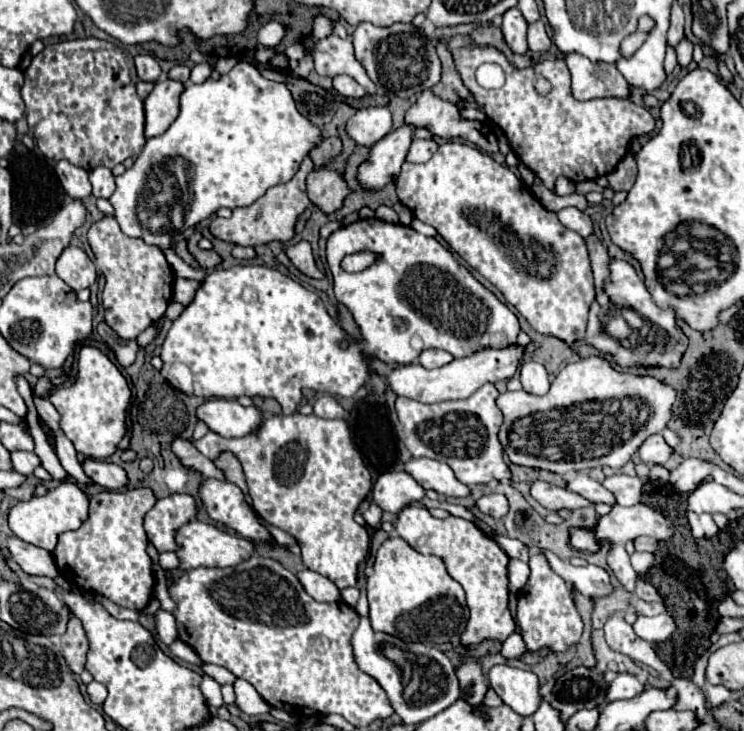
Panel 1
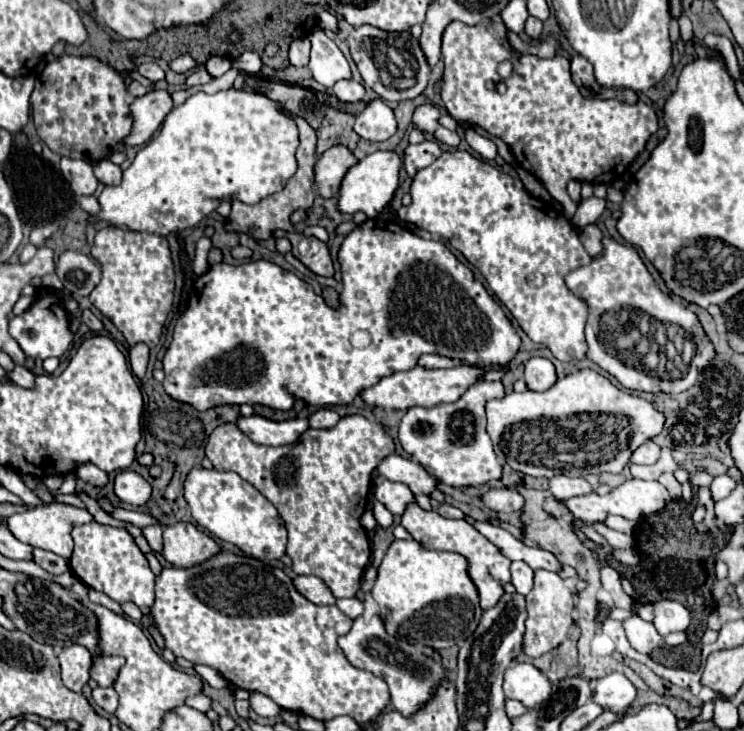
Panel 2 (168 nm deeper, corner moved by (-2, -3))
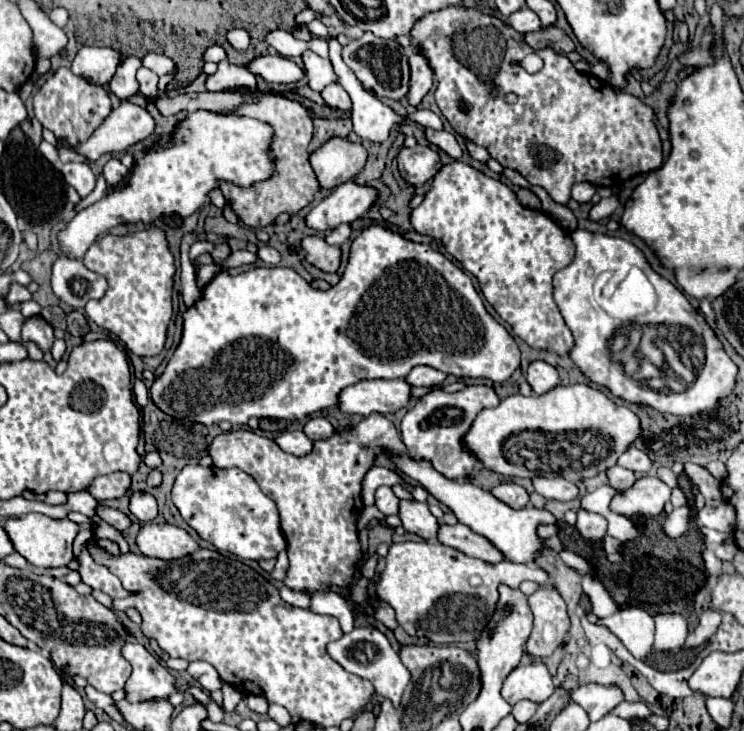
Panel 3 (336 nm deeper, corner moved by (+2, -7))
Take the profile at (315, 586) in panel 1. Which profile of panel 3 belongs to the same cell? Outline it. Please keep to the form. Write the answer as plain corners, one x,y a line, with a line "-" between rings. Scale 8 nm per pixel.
280,586
280,598
290,604
290,606
296,606
296,608
308,608
308,594
306,592
292,592
290,588
284,588

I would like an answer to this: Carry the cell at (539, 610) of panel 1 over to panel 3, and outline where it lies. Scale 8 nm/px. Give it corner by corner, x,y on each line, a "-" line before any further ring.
538,588
528,596
528,604
534,616
532,634
526,640
526,652
544,658
562,646
570,620
562,596
554,588

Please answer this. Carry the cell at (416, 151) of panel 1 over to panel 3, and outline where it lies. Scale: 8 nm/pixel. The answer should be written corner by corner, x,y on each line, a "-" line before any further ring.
428,146
402,148
398,154
398,170
414,186
424,186
440,170
440,158

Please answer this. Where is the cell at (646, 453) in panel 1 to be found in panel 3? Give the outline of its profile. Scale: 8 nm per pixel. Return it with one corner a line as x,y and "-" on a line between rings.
630,446
630,448
618,458
618,466
628,468
628,470
632,470
634,474
644,474
644,472
650,470
652,462
648,460
648,454
646,454
646,452
640,452
638,448

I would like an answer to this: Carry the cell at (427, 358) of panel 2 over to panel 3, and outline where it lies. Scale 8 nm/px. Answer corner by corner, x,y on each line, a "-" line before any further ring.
416,366
410,370
410,374
404,378
410,386
436,386
442,384
442,380
446,378
444,372
430,368
430,366

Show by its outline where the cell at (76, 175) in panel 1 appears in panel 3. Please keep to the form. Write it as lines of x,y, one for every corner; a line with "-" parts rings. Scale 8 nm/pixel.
66,162
62,166
62,174
64,174
66,182
70,186
74,186
82,198
88,196
96,186
96,176
94,176
92,168
84,162

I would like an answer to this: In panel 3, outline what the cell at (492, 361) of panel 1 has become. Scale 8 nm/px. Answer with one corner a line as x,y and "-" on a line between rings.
362,380
338,394
342,414
392,414
410,402
410,386
400,380

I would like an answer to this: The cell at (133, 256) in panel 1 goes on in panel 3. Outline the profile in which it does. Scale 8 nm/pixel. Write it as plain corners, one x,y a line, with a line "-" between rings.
148,226
124,236
108,234
92,244
82,262
108,280
106,294
84,306
86,316
100,328
116,334
136,356
146,358
160,354
172,318
172,286
176,274
166,234
158,226

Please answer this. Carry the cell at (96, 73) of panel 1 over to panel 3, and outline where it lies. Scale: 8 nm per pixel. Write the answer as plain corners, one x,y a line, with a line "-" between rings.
58,68
34,96
34,112
40,124
52,130
58,140
68,140
72,146
80,144
80,140
88,140
88,136
104,122
110,110
110,94
104,88
92,86
84,78
72,74
70,68

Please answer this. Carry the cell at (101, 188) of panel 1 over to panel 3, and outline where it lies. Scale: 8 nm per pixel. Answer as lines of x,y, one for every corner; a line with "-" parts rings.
110,158
104,166
104,178
106,178
108,186
116,186
126,174
128,174
128,168
118,158

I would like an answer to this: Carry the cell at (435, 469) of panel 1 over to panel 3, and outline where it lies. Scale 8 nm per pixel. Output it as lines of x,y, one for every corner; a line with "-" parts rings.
372,466
372,468
366,472
364,480
362,480
362,498
364,498
364,504
366,504
366,506
372,506
374,492
376,492
376,488
378,488
378,486
382,486
382,484
386,484
386,486
394,486
396,482
398,482
398,484
402,484
408,492
412,490
412,486
408,486
406,482
402,482
402,480
400,480
398,472
388,470
388,468

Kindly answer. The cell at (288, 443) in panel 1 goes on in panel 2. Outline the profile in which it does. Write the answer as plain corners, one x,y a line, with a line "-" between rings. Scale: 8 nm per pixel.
344,416
336,426
326,430
308,428
298,442
288,446
252,446
252,442
238,432
233,423
222,423
208,438
206,456
220,472
236,472
248,480
262,496
266,496
278,510
278,518
286,524
288,544
286,554
292,558
296,574
314,574
322,578
336,598
352,598
360,588
362,574
370,560
370,542
360,526
360,516
366,508
366,498
372,482
372,470
392,454
392,440
384,436
380,424
364,416

